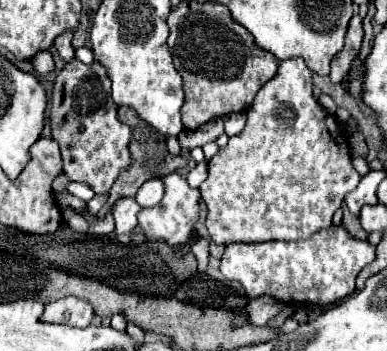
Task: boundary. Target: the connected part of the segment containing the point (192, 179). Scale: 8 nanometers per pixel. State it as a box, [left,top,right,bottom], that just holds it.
[186,160,208,188]

